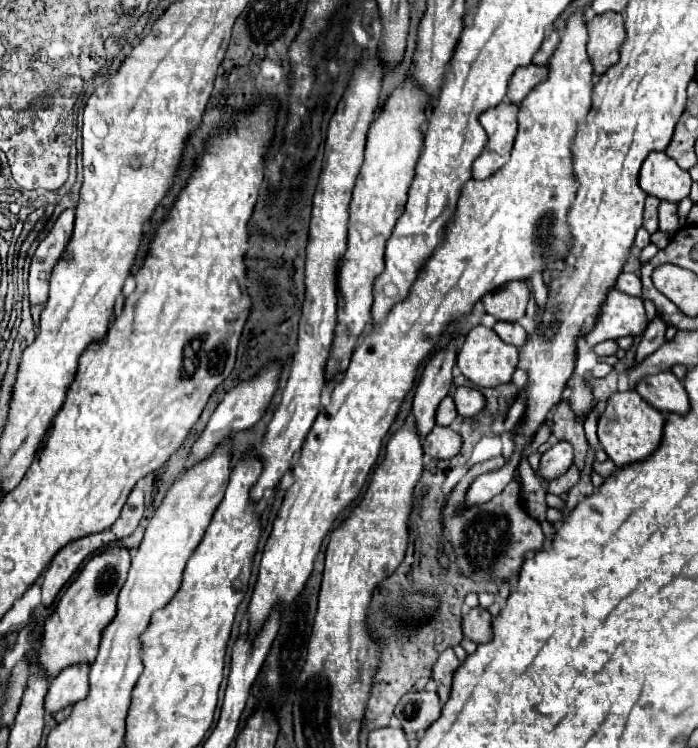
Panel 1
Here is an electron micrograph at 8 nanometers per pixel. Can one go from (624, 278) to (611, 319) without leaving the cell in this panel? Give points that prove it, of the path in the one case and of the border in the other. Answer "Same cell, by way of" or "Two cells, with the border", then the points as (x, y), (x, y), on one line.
Two cells, with the border (616, 288), (619, 291), (622, 291), (623, 293), (627, 293), (627, 295), (632, 295), (635, 297), (641, 296)

